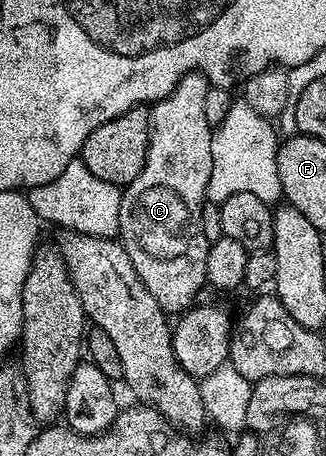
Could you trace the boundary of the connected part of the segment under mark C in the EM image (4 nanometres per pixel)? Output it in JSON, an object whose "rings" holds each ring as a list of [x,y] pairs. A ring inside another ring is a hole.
{"rings":[[[191,72],[181,78],[170,95],[151,105],[146,162],[138,178],[123,189],[121,198],[119,242],[126,254],[130,254],[130,262],[134,262],[138,278],[142,278],[146,290],[154,294],[154,302],[158,302],[165,314],[187,312],[197,303],[196,295],[206,288],[206,254],[210,242],[206,234],[202,234],[202,210],[211,176],[211,140],[214,131],[214,125],[206,122],[204,112],[209,87],[207,78],[201,72]]]}

